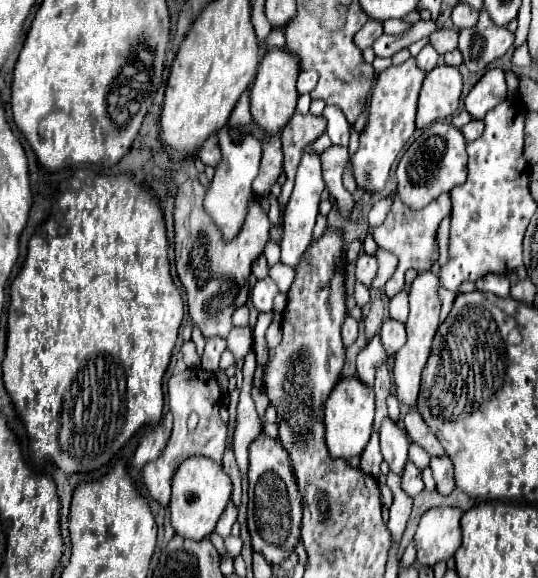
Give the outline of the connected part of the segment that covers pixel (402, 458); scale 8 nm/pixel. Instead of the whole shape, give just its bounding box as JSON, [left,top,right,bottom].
[380,418,408,476]

